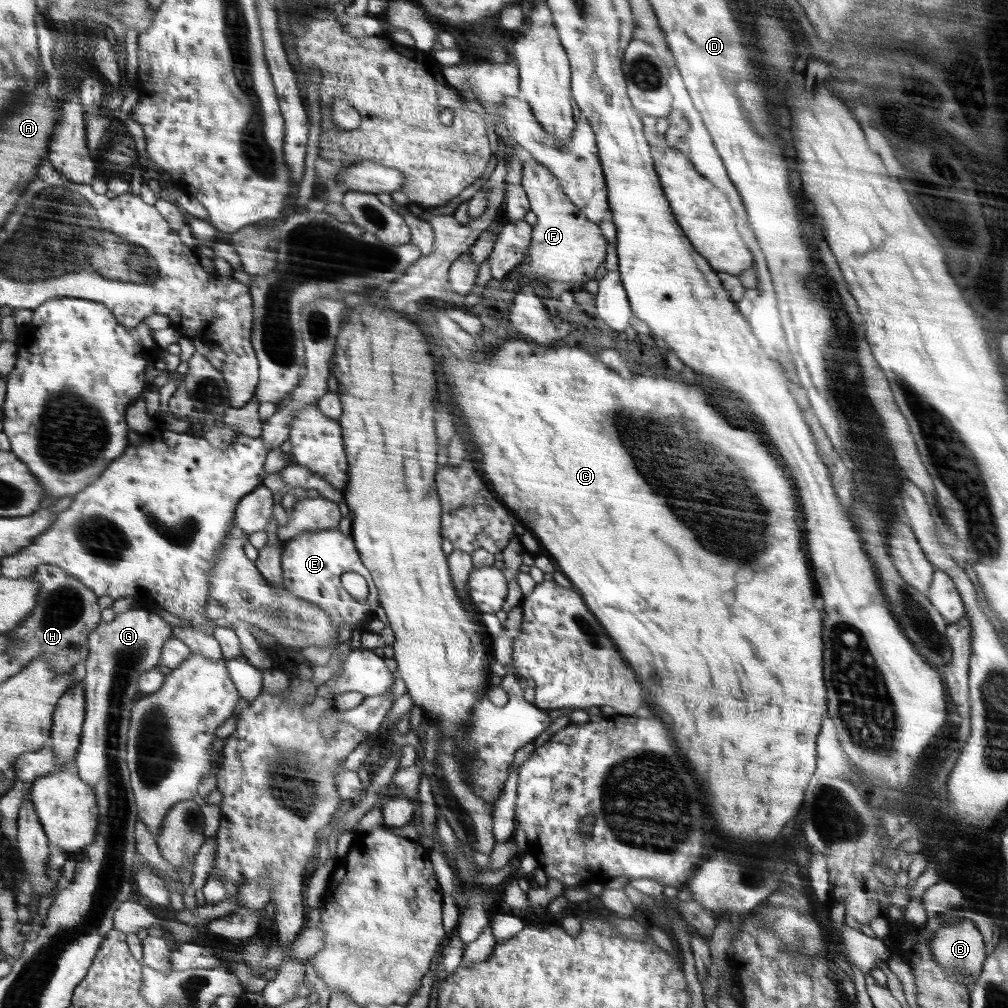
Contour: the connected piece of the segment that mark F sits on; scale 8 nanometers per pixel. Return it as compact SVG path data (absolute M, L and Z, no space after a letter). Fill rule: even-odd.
M529 159L524 162L521 185L537 221L533 225L528 254L513 271L544 283L546 280L568 282L574 284L575 289L594 280L594 273L605 262L607 254L607 241L598 224L587 219L585 213L566 196L557 178L537 160Z

